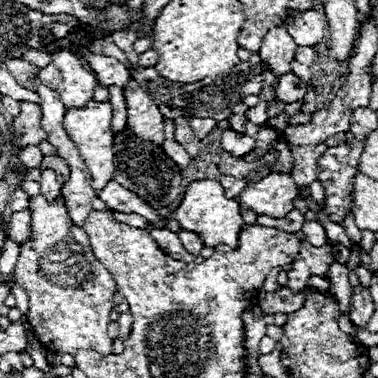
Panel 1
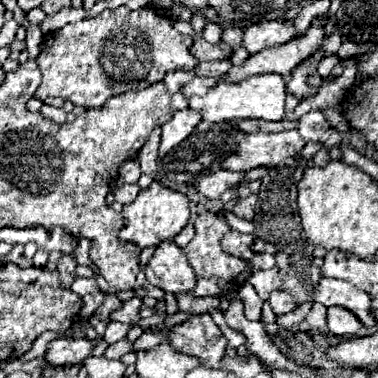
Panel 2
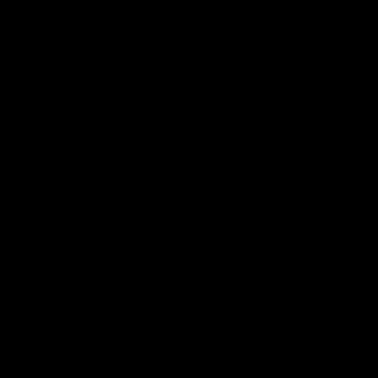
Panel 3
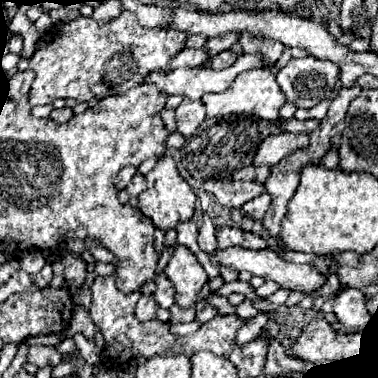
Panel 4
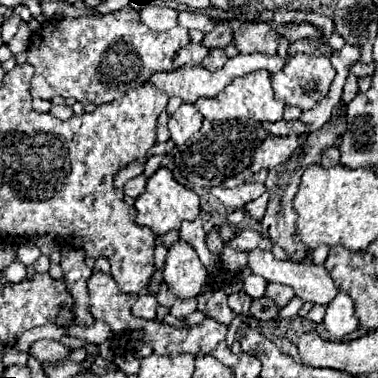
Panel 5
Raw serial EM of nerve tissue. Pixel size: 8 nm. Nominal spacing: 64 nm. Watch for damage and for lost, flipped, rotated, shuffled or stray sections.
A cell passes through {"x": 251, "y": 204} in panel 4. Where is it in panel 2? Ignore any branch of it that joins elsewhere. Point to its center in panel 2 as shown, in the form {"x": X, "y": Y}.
{"x": 245, "y": 209}

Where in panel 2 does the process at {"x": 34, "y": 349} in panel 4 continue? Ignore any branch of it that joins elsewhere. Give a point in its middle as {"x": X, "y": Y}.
{"x": 62, "y": 351}

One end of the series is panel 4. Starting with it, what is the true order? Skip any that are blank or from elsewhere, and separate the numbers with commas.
4, 5, 1, 2

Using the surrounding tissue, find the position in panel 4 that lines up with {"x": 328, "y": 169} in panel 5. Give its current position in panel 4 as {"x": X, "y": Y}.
{"x": 327, "y": 167}

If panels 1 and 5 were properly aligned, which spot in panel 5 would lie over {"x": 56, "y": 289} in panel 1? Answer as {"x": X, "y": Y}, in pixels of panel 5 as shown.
{"x": 98, "y": 48}

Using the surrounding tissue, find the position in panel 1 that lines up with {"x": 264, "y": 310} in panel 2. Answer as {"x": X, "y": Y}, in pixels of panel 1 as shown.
{"x": 305, "y": 110}

